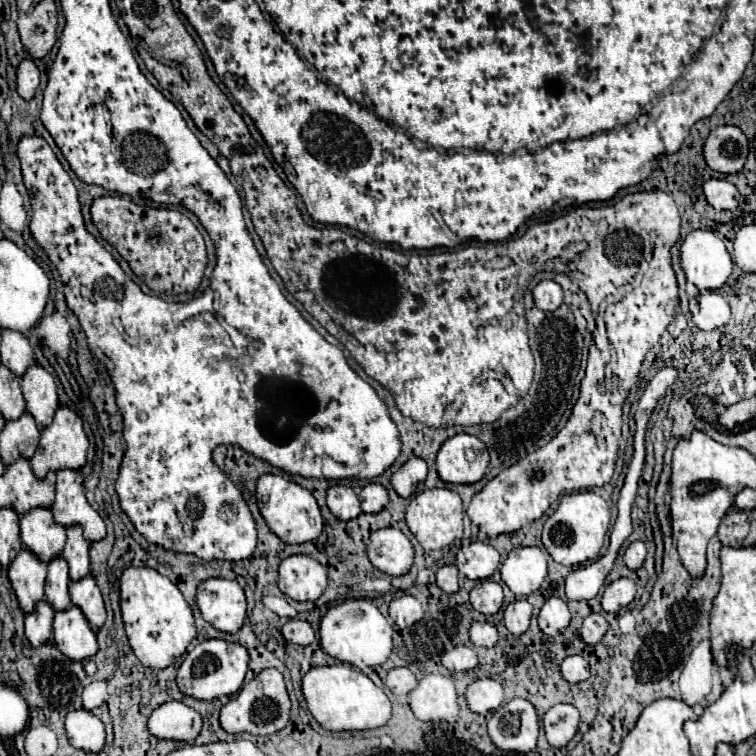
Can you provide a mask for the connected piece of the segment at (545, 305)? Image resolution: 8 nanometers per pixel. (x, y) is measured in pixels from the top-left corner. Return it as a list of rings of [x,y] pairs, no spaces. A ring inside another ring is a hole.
[[[554,280],[538,282],[536,288],[532,290],[532,294],[534,294],[534,304],[542,312],[554,312],[562,304],[562,300],[564,300],[562,288]]]

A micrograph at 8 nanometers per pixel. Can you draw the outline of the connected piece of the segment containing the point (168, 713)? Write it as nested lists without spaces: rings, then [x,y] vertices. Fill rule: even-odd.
[[[170,700],[158,706],[148,718],[148,730],[166,740],[194,742],[202,728],[202,716],[180,700]]]

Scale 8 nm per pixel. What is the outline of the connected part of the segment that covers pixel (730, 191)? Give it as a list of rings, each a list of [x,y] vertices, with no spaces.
[[[728,180],[704,182],[704,194],[714,210],[734,210],[738,204],[738,190]]]

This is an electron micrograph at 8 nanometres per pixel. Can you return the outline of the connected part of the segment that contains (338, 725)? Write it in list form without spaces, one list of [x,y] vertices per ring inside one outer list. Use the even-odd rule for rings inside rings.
[[[347,662],[314,666],[302,678],[302,694],[310,714],[326,730],[368,730],[380,728],[390,718],[390,700],[368,676]]]

